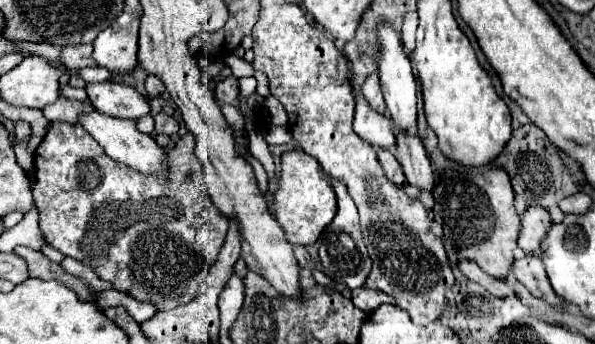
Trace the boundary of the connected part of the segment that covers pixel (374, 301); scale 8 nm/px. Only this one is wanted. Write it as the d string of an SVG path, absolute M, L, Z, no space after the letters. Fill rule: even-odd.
M357 288L357 290L353 290L351 292L351 300L353 300L353 304L359 308L359 310L363 310L363 312L373 312L375 310L375 306L379 306L381 302L393 302L393 298L389 298L387 294L383 294L383 292L377 292L377 290L373 290L373 288Z

